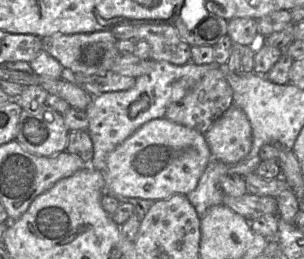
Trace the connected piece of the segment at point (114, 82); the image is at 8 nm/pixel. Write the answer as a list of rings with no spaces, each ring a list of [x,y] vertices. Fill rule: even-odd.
[[[64,68],[61,78],[74,84],[91,96],[98,96],[107,92],[123,91],[135,85],[136,78],[124,76],[114,71],[90,76],[80,75]]]

